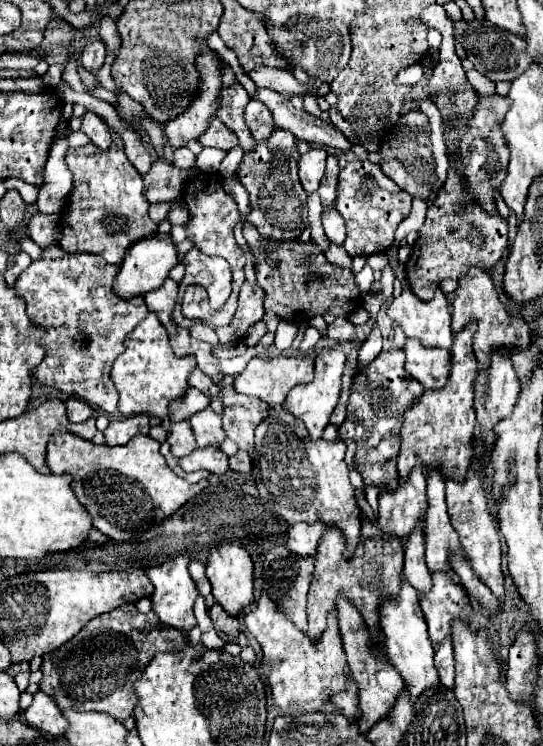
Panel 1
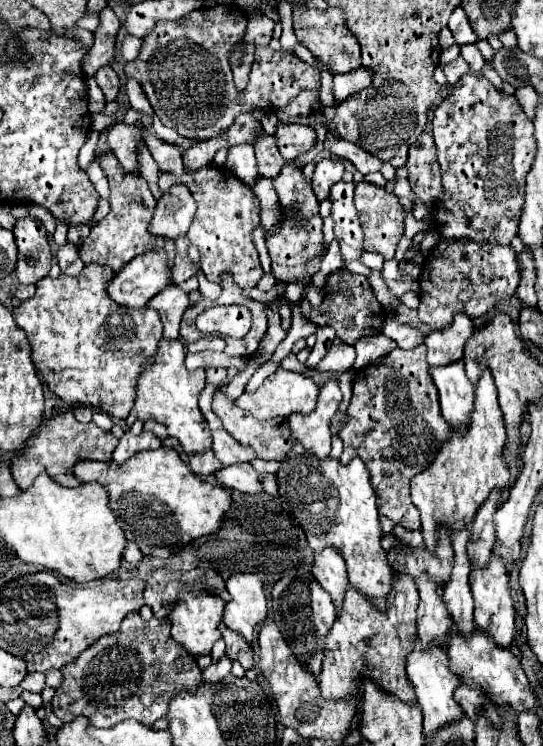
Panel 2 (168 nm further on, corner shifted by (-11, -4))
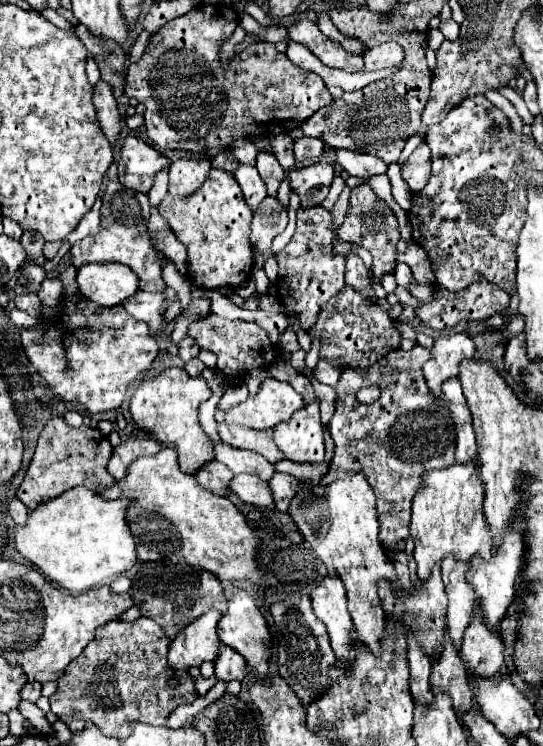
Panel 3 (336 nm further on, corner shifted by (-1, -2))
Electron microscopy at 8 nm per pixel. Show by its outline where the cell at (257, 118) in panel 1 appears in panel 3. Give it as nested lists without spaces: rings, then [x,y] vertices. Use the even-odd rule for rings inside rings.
[[[301,137],[293,141],[293,155],[297,163],[307,163],[319,159],[323,153],[323,141],[321,139],[311,139],[311,137]]]

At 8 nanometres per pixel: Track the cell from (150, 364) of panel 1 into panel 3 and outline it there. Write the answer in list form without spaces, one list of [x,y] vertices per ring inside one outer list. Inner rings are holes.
[[[165,369],[155,379],[141,383],[131,399],[129,411],[139,429],[151,431],[159,439],[159,443],[175,445],[181,461],[181,469],[185,473],[195,473],[203,463],[213,459],[213,445],[211,439],[199,425],[197,407],[201,401],[211,397],[211,389],[207,387],[201,375],[191,377],[183,369]]]

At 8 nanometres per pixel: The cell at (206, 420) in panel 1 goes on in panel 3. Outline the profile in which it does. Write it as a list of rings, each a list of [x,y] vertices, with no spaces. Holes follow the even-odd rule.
[[[223,441],[213,443],[213,449],[215,449],[215,459],[225,463],[235,475],[237,473],[255,473],[263,481],[269,481],[271,475],[275,473],[273,465],[259,453],[245,451],[245,449],[233,449],[231,445],[225,445]]]

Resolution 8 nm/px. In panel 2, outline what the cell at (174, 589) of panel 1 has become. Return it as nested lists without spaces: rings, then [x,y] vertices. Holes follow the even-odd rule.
[[[181,593],[181,601],[177,603],[177,607],[171,611],[169,619],[171,619],[171,637],[183,645],[187,649],[187,653],[191,657],[199,657],[199,655],[209,655],[211,647],[215,645],[215,641],[221,639],[221,631],[219,631],[219,623],[223,619],[223,609],[225,609],[225,601],[217,599],[213,595],[207,593]]]

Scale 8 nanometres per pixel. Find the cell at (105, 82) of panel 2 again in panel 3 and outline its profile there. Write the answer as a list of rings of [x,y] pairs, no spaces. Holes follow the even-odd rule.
[[[99,79],[99,83],[93,87],[93,105],[97,109],[101,131],[105,133],[111,145],[117,145],[119,133],[121,133],[121,115],[117,111],[113,87],[109,87],[109,83],[105,83],[103,79]]]

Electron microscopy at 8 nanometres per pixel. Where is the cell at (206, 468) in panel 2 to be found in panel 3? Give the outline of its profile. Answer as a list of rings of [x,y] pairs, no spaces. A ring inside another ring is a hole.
[[[209,461],[209,463],[201,465],[201,469],[195,473],[195,479],[199,481],[199,485],[217,495],[227,493],[225,489],[229,487],[231,477],[233,477],[233,473],[219,461]]]

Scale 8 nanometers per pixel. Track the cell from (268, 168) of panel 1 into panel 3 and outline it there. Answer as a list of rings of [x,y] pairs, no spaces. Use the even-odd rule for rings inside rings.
[[[299,207],[297,209],[297,229],[287,245],[285,253],[277,255],[279,261],[279,277],[277,277],[277,295],[287,311],[299,315],[301,327],[309,331],[313,321],[317,321],[317,313],[335,293],[345,287],[345,261],[341,255],[331,255],[333,241],[333,223],[331,213],[323,207]]]

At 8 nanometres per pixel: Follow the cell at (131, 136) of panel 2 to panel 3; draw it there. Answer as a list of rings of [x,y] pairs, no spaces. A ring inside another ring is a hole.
[[[125,135],[119,149],[119,181],[133,191],[147,193],[153,183],[153,175],[169,165],[169,159],[157,149],[149,147],[135,135]]]

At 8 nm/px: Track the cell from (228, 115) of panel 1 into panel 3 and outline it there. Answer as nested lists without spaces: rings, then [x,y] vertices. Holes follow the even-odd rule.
[[[261,151],[261,153],[257,155],[255,167],[257,167],[263,183],[267,185],[267,193],[275,197],[275,195],[277,195],[277,189],[279,189],[279,183],[283,181],[283,167],[279,165],[277,157],[271,155],[271,153]]]

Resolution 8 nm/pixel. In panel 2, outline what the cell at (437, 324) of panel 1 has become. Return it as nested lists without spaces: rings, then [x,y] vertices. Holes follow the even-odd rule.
[[[455,315],[449,327],[429,333],[425,339],[429,367],[441,367],[459,361],[463,357],[463,347],[473,331],[475,325],[467,315]]]

